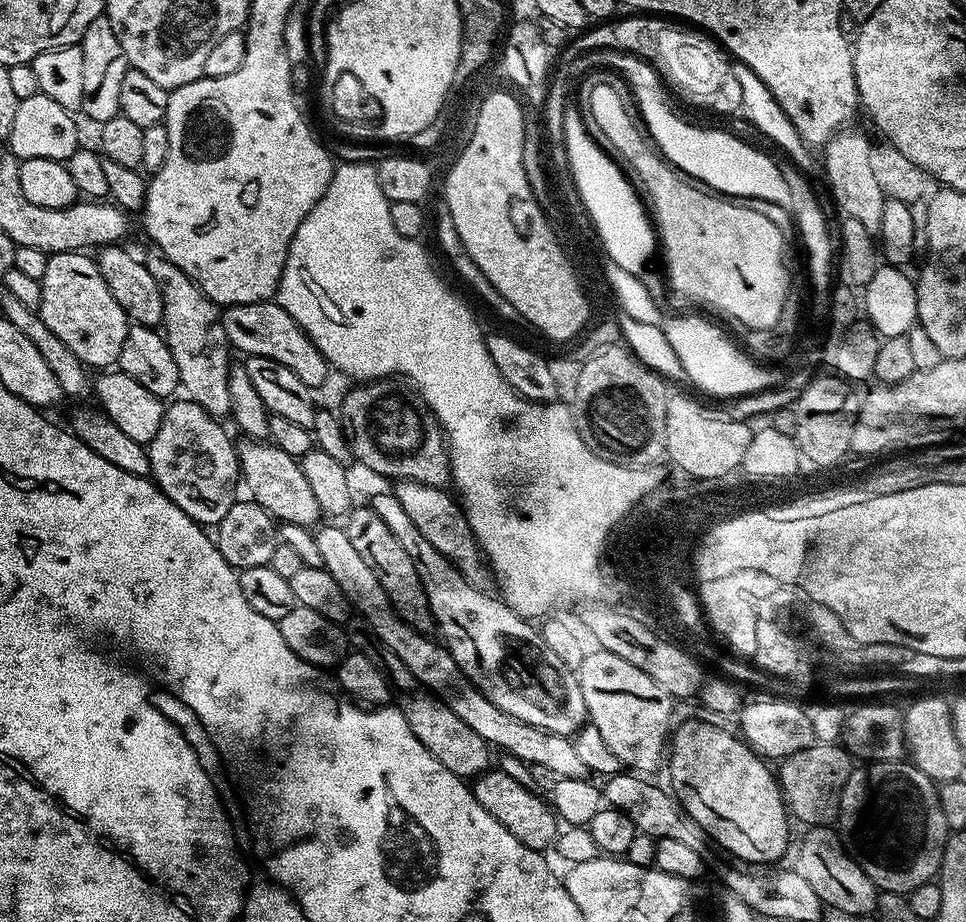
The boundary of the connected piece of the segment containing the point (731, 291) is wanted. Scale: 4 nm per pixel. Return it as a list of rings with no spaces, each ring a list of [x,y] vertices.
[[[613,86],[594,87],[586,101],[586,112],[590,120],[592,115],[597,130],[608,139],[607,147],[626,168],[628,163],[631,179],[646,197],[662,245],[662,256],[664,252],[668,259],[666,280],[671,290],[680,291],[689,301],[709,304],[733,316],[731,319],[737,324],[751,328],[775,326],[784,301],[790,296],[790,268],[784,263],[786,243],[775,224],[758,210],[743,209],[731,199],[686,186],[678,178],[677,170],[650,143],[645,130],[633,125]]]

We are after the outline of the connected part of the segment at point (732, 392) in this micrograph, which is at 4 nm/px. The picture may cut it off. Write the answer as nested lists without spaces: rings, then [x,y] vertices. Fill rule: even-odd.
[[[676,314],[673,320],[663,321],[662,327],[675,354],[678,354],[679,361],[685,367],[687,379],[691,382],[693,380],[702,391],[709,392],[712,396],[735,398],[749,396],[752,392],[761,392],[764,388],[773,388],[780,383],[782,372],[776,369],[779,367],[765,366],[757,362],[725,329],[724,333],[718,325],[711,324],[700,316],[684,315],[688,314]]]

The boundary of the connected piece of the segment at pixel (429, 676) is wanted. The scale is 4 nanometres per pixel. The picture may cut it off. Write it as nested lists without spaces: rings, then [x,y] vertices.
[[[317,527],[314,532],[318,551],[322,554],[323,568],[328,571],[330,578],[334,578],[334,582],[338,582],[348,603],[370,625],[372,633],[386,642],[386,646],[390,646],[390,650],[394,650],[394,654],[398,654],[402,662],[406,662],[406,670],[410,670],[410,674],[414,674],[418,682],[426,685],[443,704],[450,706],[450,710],[454,710],[454,714],[458,714],[458,718],[462,718],[462,722],[466,722],[466,726],[470,726],[470,730],[474,730],[474,734],[478,734],[478,738],[485,740],[493,749],[501,748],[501,753],[516,756],[529,766],[547,766],[561,780],[582,780],[589,775],[569,737],[550,734],[538,726],[526,726],[526,722],[518,722],[518,718],[511,717],[504,710],[498,710],[498,706],[494,706],[494,702],[490,702],[490,698],[486,698],[482,690],[478,690],[478,686],[474,686],[474,682],[470,682],[470,678],[462,674],[443,643],[435,639],[432,641],[431,635],[414,630],[393,610],[392,603],[386,598],[386,590],[382,590],[382,582],[378,582],[374,570],[366,566],[366,561],[350,543],[343,527],[324,527]]]

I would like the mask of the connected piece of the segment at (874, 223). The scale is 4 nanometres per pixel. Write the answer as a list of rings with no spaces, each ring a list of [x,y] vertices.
[[[841,130],[823,145],[824,172],[828,175],[830,195],[835,200],[837,209],[847,219],[860,223],[873,238],[879,237],[882,230],[882,206],[886,199],[871,169],[871,152],[874,144],[860,132]]]

